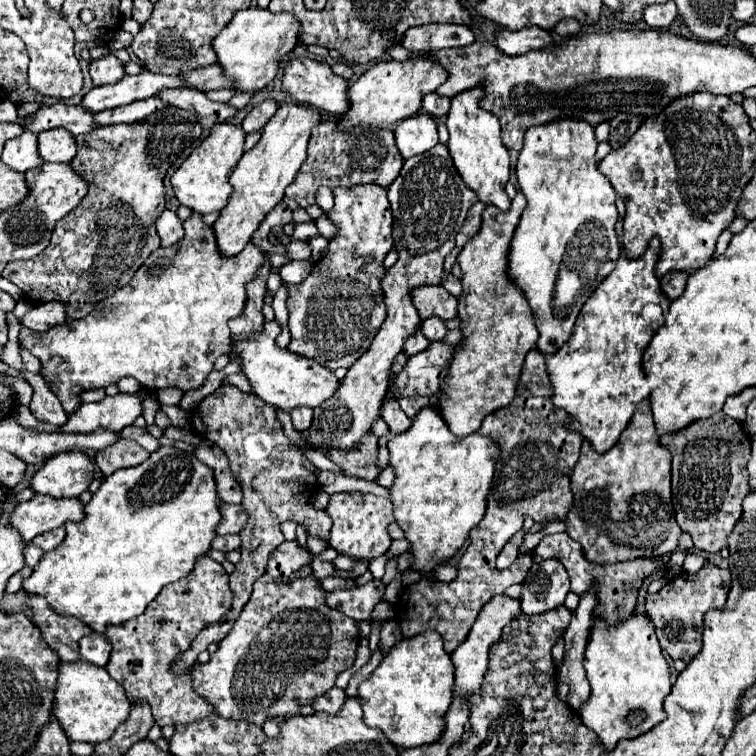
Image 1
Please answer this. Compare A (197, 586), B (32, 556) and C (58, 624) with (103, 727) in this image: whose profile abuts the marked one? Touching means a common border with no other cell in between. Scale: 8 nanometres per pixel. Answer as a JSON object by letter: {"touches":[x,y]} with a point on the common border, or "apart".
{"A":{"touches":[118,683]},"B":"apart","C":{"touches":[69,661]}}

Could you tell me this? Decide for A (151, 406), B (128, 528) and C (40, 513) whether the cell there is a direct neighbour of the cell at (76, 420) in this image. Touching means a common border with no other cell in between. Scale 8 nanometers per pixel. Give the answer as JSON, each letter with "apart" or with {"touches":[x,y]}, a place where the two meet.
{"A":{"touches":[142,401]},"B":"apart","C":"apart"}

